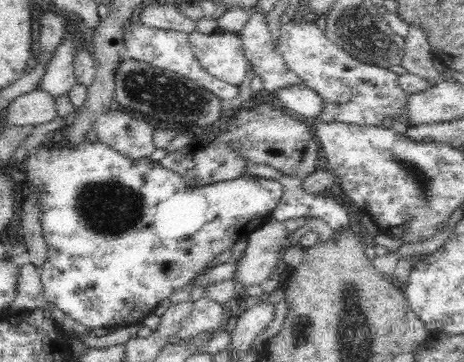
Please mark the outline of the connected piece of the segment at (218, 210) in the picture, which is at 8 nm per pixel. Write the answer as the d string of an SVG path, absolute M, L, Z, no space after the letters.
M98 141L81 142L81 145L70 148L66 145L59 149L55 143L45 142L38 149L32 151L24 160L22 166L26 183L30 191L38 192L38 202L41 204L40 224L47 243L47 258L41 267L41 282L45 301L55 310L62 313L62 317L69 316L76 319L84 327L124 327L132 324L141 324L143 319L152 314L158 303L170 297L176 289L182 289L196 277L201 269L206 267L220 253L224 253L236 241L250 235L255 229L260 228L269 218L273 209L282 199L282 184L275 179L259 178L254 176L240 176L230 181L221 181L201 187L190 186L189 181L162 167L159 162L148 158L130 159L108 148L106 144Z

